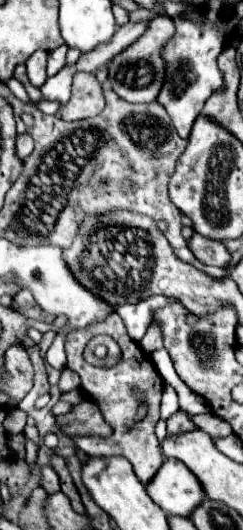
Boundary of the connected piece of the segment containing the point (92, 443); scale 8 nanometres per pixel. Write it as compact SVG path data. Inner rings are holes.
M116 312L110 314L110 318L106 318L106 322L94 322L94 326L88 326L84 330L70 330L64 340L64 350L66 350L66 358L68 358L66 368L70 368L72 372L76 372L80 376L80 390L84 394L88 394L88 398L94 404L98 404L100 412L104 414L104 420L110 422L110 426L114 426L114 434L108 438L72 436L74 444L88 456L126 456L130 460L130 464L134 466L138 480L142 484L148 484L164 462L162 448L160 448L160 442L154 432L154 426L160 420L160 398L162 398L164 380L156 372L154 364L150 362L150 358L146 360L146 354L142 352L142 348L134 340L130 340L130 336L126 334L126 326ZM96 334L108 334L118 342L118 346L122 350L122 358L118 364L114 364L110 368L102 368L102 366L98 368L84 360L84 356L82 356L84 348L90 342L90 338ZM136 390L140 390L148 402L148 416L142 422L134 420L136 410L138 410Z

